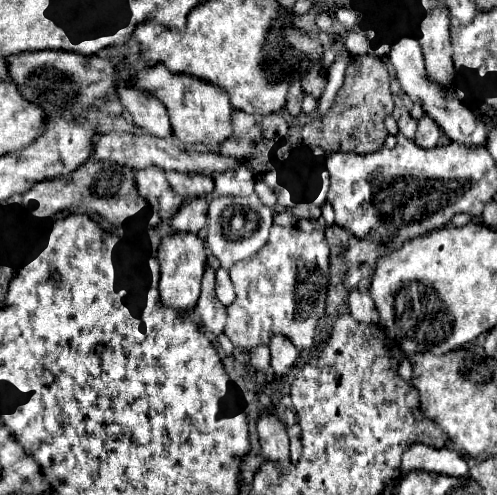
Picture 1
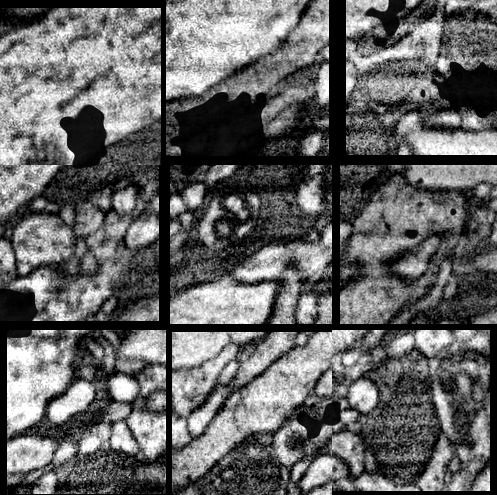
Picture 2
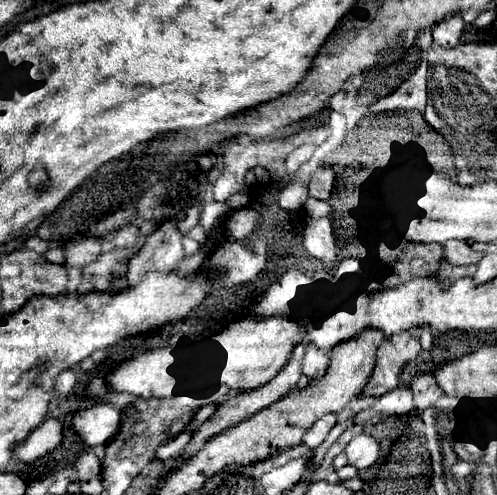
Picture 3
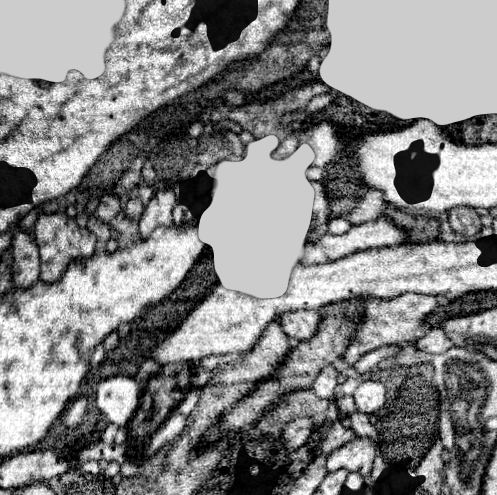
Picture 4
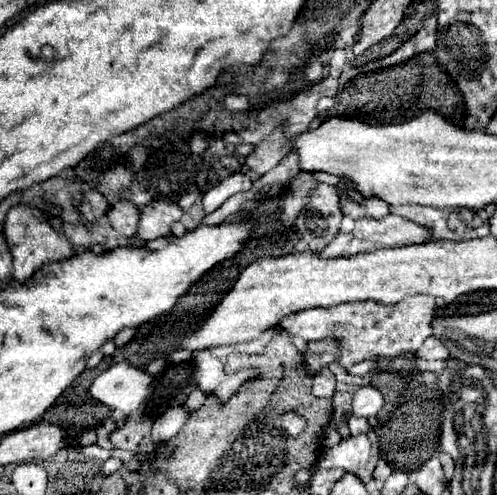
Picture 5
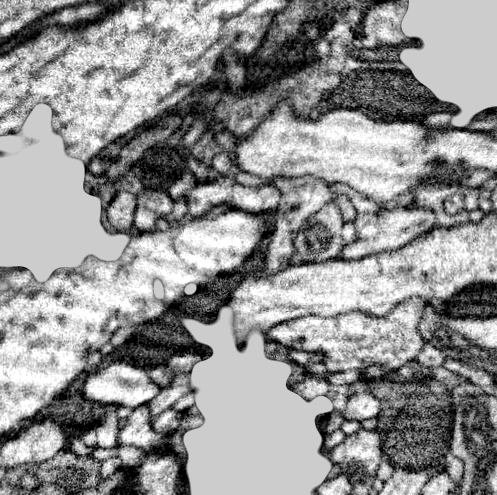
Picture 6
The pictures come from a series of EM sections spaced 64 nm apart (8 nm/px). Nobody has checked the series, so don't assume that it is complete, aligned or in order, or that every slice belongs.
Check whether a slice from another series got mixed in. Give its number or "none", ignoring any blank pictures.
1

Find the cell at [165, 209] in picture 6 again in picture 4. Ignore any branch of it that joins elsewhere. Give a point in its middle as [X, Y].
[160, 211]

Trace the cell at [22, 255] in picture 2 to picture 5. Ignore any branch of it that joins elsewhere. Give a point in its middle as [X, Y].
[30, 235]

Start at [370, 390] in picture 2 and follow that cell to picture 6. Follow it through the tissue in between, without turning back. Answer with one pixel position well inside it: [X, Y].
[364, 406]

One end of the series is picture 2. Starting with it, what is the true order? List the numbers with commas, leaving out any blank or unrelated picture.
2, 3, 4, 5, 6

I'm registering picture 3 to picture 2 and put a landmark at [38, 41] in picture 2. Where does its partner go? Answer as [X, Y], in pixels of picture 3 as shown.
[45, 35]

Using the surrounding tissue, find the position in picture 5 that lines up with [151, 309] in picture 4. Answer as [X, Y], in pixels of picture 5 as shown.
[156, 310]

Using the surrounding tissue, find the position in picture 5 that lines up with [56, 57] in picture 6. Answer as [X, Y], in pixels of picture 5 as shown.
[61, 36]

